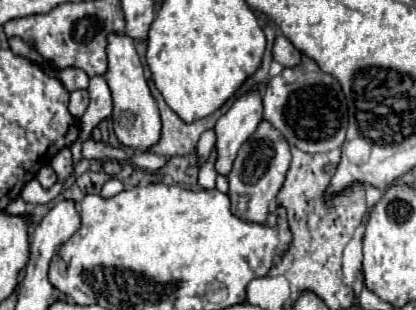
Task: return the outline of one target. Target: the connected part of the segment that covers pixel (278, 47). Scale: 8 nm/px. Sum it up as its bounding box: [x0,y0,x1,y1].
[272,33,300,67]

